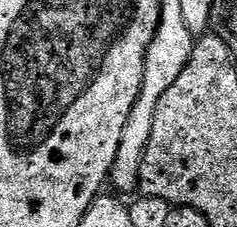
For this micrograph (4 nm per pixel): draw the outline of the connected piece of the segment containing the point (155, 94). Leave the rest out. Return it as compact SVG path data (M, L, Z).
M152 48L145 56L143 69L143 83L141 92L137 96L137 104L133 104L133 112L129 112L129 120L125 130L121 132L121 144L117 148L117 160L113 160L113 168L109 179L110 185L115 185L121 193L127 194L139 185L141 160L145 156L145 148L149 144L149 132L153 132L153 116L157 112L157 104L161 104L161 96L173 88L173 80L181 76L185 64L189 64L190 49L184 50L158 50Z

